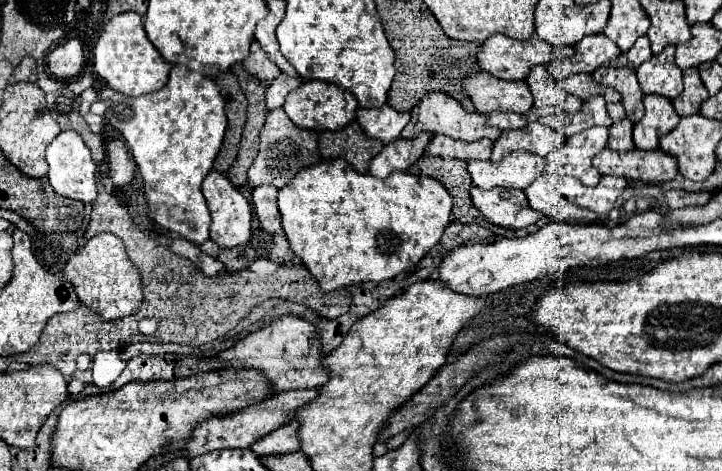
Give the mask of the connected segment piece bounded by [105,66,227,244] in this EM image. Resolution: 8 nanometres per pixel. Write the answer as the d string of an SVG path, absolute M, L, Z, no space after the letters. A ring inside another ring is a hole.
M173 66L169 82L159 92L137 98L113 92L105 116L125 136L139 166L149 200L149 216L189 242L203 244L209 238L211 216L201 194L201 182L213 166L227 128L225 104L217 84L187 66Z

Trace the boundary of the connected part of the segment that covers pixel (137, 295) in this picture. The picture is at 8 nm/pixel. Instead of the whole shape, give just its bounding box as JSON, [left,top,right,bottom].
[63,232,141,320]

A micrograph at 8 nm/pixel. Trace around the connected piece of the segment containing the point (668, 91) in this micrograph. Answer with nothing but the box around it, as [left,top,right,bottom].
[637,44,683,100]

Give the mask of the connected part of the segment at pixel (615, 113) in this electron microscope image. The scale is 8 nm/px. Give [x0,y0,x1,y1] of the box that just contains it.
[607,102,635,152]

